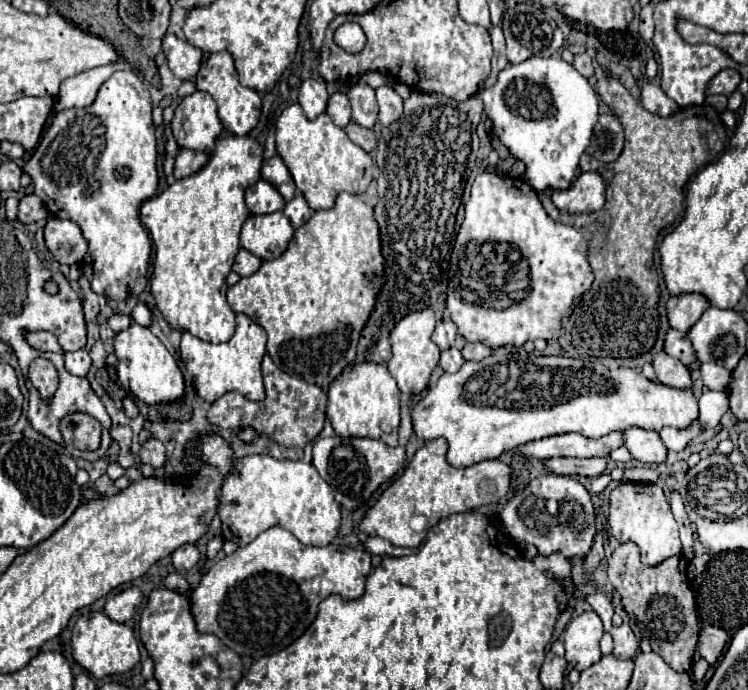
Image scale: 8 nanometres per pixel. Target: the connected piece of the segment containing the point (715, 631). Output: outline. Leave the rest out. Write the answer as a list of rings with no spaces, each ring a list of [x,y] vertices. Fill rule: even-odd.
[[[705,625],[699,633],[699,645],[697,645],[697,651],[703,659],[707,659],[707,663],[715,663],[727,643],[729,635],[725,629],[721,627],[713,627],[713,625]]]

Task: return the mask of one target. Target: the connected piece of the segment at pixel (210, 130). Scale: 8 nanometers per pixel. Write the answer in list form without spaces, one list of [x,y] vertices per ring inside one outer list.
[[[195,91],[175,109],[171,129],[179,147],[211,153],[217,137],[223,131],[217,117],[217,103],[213,97],[209,97],[209,93]]]

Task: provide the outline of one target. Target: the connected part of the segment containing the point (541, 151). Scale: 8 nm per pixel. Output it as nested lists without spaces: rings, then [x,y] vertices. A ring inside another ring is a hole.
[[[529,57],[529,61],[523,61],[519,65],[507,65],[499,73],[497,83],[481,93],[481,99],[485,103],[487,117],[493,121],[493,133],[499,137],[499,141],[509,149],[509,153],[515,159],[525,163],[527,167],[525,181],[535,191],[567,189],[573,183],[579,167],[579,157],[589,147],[591,133],[599,117],[597,93],[573,65],[569,65],[561,57]]]

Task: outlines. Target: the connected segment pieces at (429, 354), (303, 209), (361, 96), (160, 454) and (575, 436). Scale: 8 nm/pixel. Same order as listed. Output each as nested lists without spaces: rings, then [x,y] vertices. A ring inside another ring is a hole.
[[[423,309],[423,311],[415,311],[415,313],[409,313],[407,317],[403,317],[395,325],[395,329],[391,331],[393,357],[389,359],[387,367],[393,375],[393,379],[397,381],[397,387],[405,395],[423,393],[427,389],[427,381],[429,381],[431,371],[439,363],[439,349],[431,341],[433,329],[435,329],[435,313],[431,309]]]
[[[295,195],[291,201],[287,201],[287,203],[285,203],[283,213],[285,213],[285,215],[287,215],[287,219],[291,221],[291,225],[293,225],[295,229],[299,229],[305,221],[309,221],[309,219],[311,219],[313,209],[307,205],[307,201],[305,201],[305,197],[303,197],[303,195]]]
[[[353,85],[349,89],[349,101],[353,107],[353,115],[351,119],[355,123],[359,123],[361,127],[373,129],[373,125],[377,123],[377,99],[375,99],[375,89],[371,89],[369,85]]]
[[[151,439],[147,441],[143,447],[141,447],[141,459],[143,463],[149,463],[153,467],[163,467],[163,461],[165,461],[165,447],[161,441],[157,439]]]
[[[613,431],[599,439],[589,439],[579,433],[551,435],[525,443],[521,449],[527,457],[551,459],[551,457],[609,457],[609,453],[625,443],[621,431]]]

